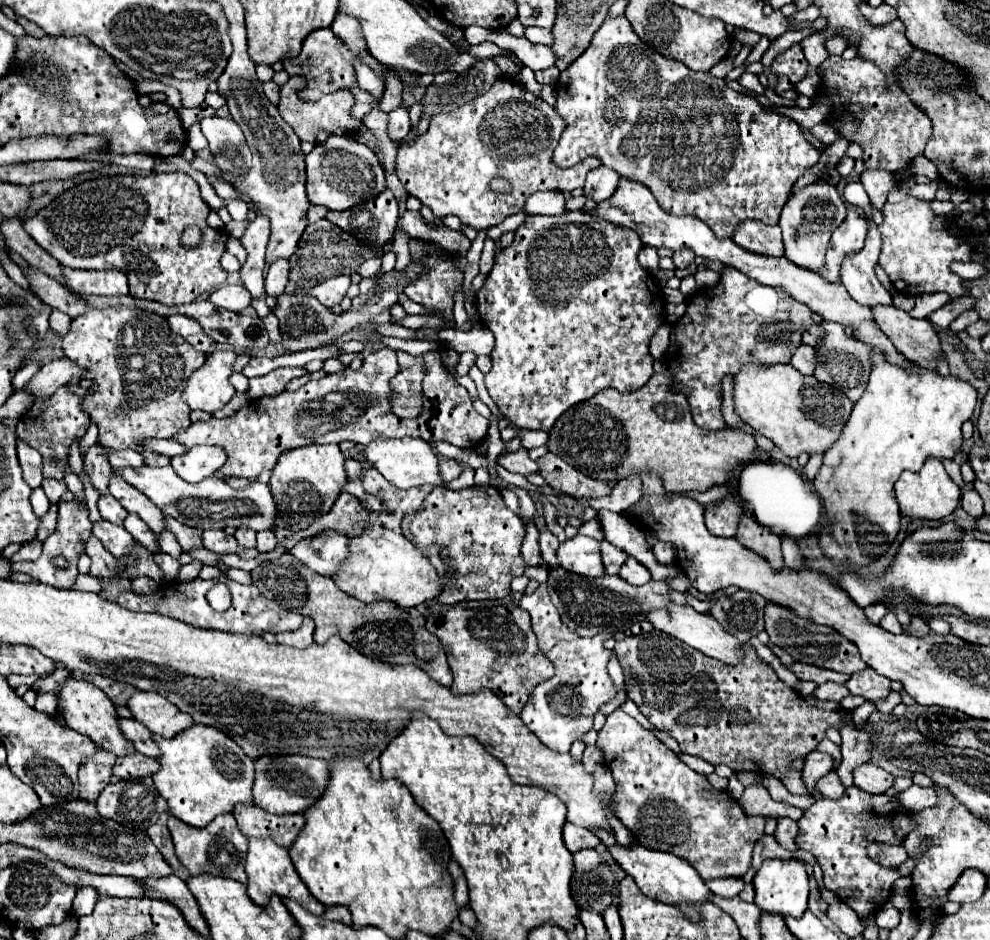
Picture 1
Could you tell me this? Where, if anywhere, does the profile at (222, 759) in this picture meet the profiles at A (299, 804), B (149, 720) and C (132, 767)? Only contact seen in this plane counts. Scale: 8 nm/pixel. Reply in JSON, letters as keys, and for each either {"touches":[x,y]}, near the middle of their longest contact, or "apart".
{"A":{"touches":[252,782]},"B":{"touches":[175,735]},"C":{"touches":[158,766]}}

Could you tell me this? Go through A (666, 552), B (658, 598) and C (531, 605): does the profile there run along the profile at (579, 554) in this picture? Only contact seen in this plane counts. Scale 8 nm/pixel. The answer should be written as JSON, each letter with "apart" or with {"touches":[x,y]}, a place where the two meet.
{"A":"apart","B":{"touches":[579,574]},"C":"apart"}

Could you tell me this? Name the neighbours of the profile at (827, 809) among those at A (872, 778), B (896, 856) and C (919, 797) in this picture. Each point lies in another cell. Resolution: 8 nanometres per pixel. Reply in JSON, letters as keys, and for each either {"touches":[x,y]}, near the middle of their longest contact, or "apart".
{"A":{"touches":[867,792]},"B":{"touches":[878,862]},"C":{"touches":[902,806]}}

